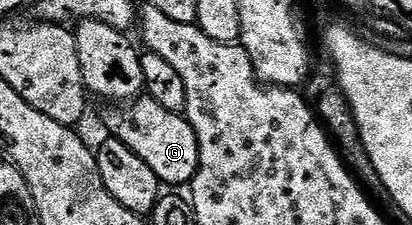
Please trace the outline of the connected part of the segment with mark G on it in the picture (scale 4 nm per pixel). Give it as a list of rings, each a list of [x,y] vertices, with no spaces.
[[[147,96],[139,99],[134,109],[136,109],[136,126],[120,111],[123,109],[109,109],[112,111],[105,116],[104,122],[116,133],[113,134],[115,141],[126,144],[126,148],[130,148],[134,156],[142,159],[150,168],[150,172],[154,172],[154,176],[158,176],[165,187],[187,187],[200,168],[198,136],[187,117],[162,108],[162,104]]]

